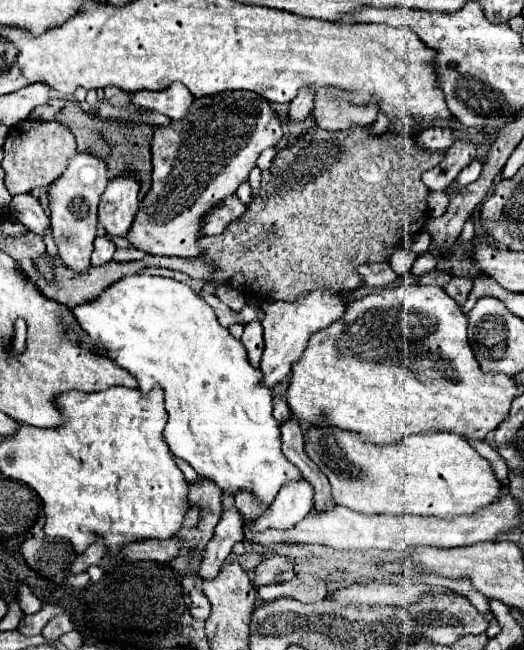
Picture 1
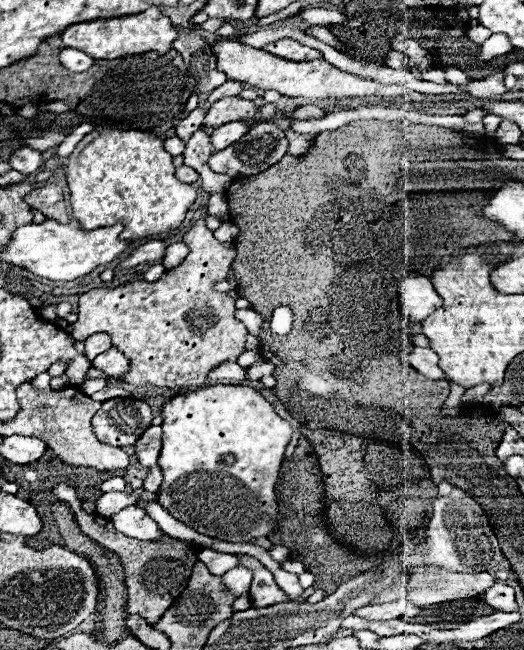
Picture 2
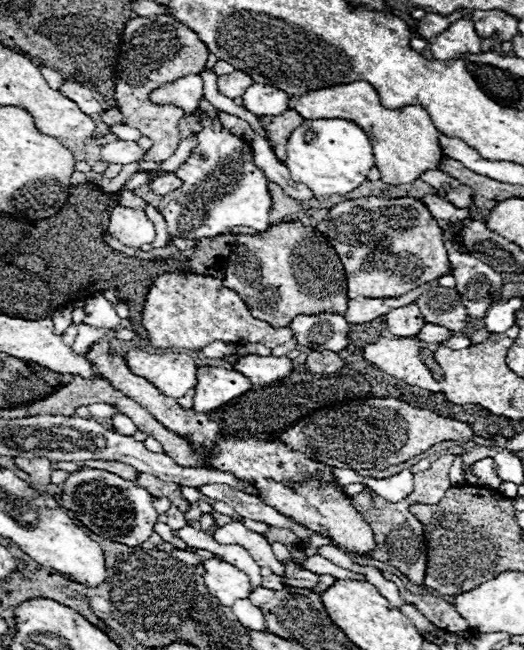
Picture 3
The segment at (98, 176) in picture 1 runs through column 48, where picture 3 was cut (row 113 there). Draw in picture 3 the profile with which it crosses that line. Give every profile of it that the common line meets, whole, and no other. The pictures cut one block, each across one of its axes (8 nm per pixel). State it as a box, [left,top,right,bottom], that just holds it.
[150,74,204,114]

